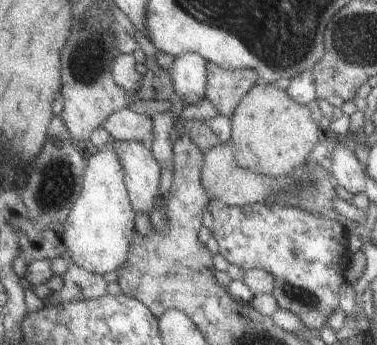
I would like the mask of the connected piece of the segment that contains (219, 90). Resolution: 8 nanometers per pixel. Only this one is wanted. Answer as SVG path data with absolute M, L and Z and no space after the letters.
M205 63L205 98L212 103L219 115L226 116L228 119L242 96L257 81L259 81L259 77L254 70L249 70L248 68L225 70L215 63Z

